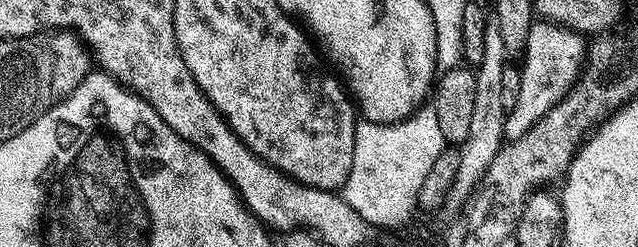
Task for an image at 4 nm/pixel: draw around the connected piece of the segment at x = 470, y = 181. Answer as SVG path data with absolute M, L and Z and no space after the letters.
M494 16L487 17L484 28L484 60L480 60L476 67L476 104L472 111L472 125L468 136L460 143L460 169L457 170L456 180L452 180L452 188L445 199L455 208L468 201L480 184L484 172L488 172L488 164L492 164L496 152L504 145L506 115L500 104L500 79L504 77L507 64L508 55L504 48L504 39L500 36L500 24Z

